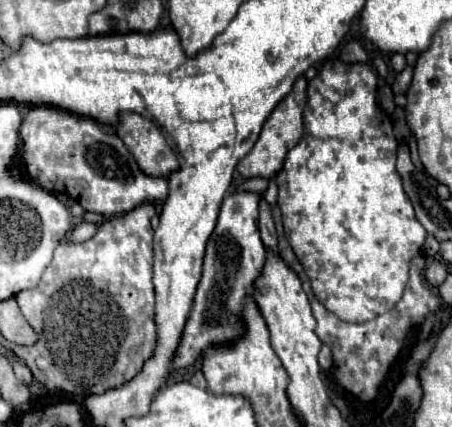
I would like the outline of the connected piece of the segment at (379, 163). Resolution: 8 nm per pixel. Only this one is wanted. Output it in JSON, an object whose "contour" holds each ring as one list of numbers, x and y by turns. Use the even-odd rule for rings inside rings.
{"contour":[[327,60,307,86,305,136,289,150,283,170,275,176,285,236,309,276,317,300,345,322,367,322,393,310,405,290,409,262,421,254,427,236,405,198,395,170,397,140,389,116,377,108,375,92,377,76,371,64]]}

